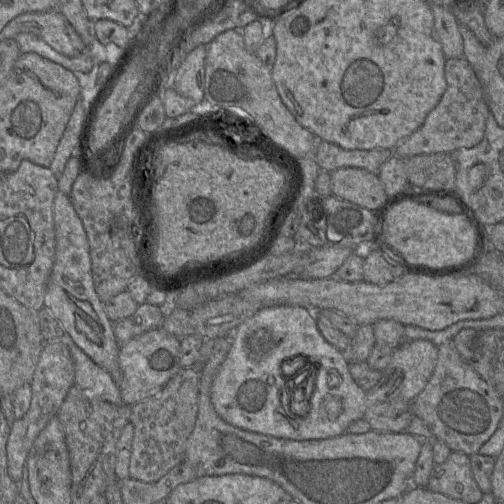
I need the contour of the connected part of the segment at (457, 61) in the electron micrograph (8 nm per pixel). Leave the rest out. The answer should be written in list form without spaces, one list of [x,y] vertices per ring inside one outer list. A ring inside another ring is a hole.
[[[464,57],[451,58],[445,61],[444,73],[447,87],[439,103],[419,129],[397,143],[394,155],[409,159],[421,154],[451,153],[460,148],[475,147],[482,141],[489,107],[473,68]]]

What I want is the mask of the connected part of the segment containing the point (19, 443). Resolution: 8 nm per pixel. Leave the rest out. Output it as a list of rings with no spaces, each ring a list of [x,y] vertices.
[[[62,341],[45,343],[29,383],[32,391],[30,407],[22,418],[11,425],[6,444],[8,473],[15,483],[21,482],[23,466],[32,444],[49,420],[57,415],[68,390],[74,384],[74,376],[74,364],[67,345]]]

